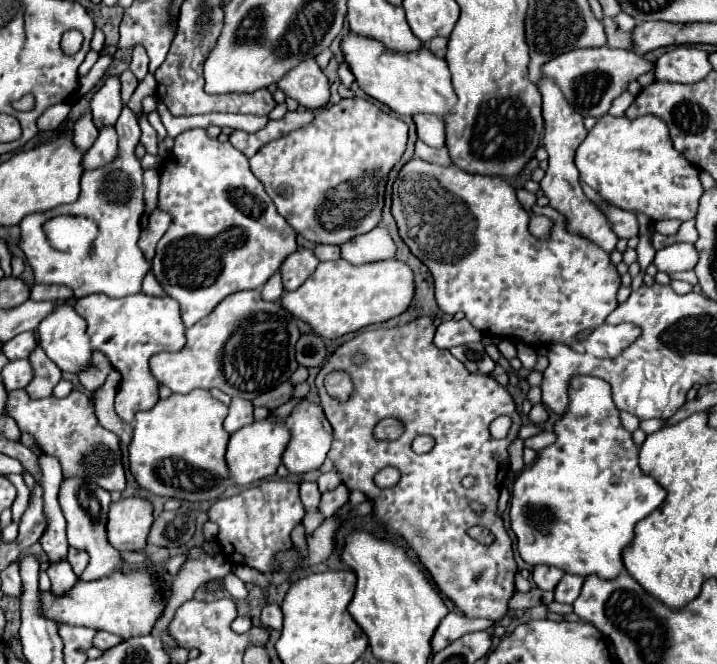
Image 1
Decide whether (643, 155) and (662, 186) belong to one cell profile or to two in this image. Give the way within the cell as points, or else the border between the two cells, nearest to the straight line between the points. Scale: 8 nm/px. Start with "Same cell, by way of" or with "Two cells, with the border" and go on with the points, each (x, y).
Same cell, by way of (650, 180), (662, 183)

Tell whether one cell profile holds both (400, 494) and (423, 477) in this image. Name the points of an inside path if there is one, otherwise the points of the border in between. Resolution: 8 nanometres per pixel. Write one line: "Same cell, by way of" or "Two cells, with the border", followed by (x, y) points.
Same cell, by way of (401, 495), (418, 484)

